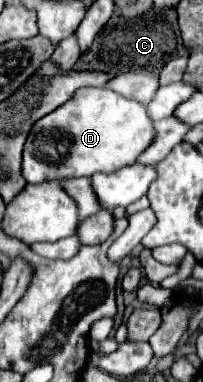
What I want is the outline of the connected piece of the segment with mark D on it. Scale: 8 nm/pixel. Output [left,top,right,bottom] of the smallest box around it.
[22,88,154,184]

